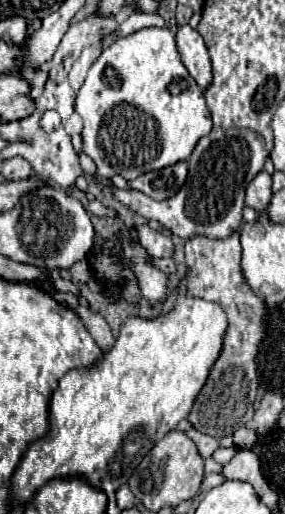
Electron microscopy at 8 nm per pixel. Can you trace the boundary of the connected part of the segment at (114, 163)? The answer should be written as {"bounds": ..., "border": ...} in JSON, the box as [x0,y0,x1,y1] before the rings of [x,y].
{"bounds":[73,27,211,181],"border":[[[169,27],[141,29],[105,47],[101,57],[91,65],[81,91],[75,95],[73,107],[83,119],[83,153],[95,161],[97,175],[105,179],[121,175],[131,181],[143,173],[185,161],[197,141],[211,131],[211,113],[205,105],[203,89],[199,89],[185,69],[175,45],[175,35]]]}

